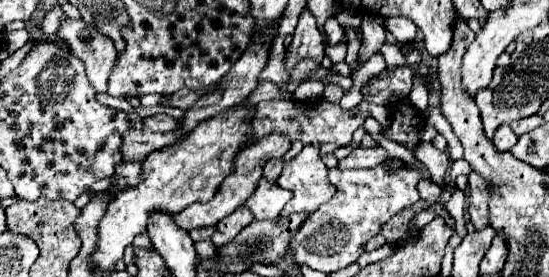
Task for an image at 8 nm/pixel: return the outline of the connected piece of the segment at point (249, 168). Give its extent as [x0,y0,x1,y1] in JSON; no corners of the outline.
[177,133,291,231]

